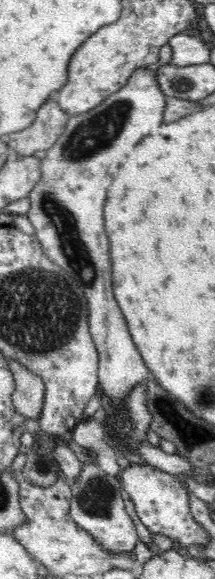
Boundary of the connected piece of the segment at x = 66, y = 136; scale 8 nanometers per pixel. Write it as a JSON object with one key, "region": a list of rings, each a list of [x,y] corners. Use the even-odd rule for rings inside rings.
{"region":[[[147,68],[136,69],[126,85],[116,93],[112,93],[110,97],[106,97],[99,107],[92,112],[69,117],[66,128],[55,145],[48,149],[44,158],[40,159],[41,179],[28,193],[31,206],[26,215],[35,228],[35,235],[44,249],[44,254],[77,280],[88,301],[89,332],[98,352],[99,387],[97,391],[102,389],[105,392],[105,398],[102,401],[103,409],[97,411],[95,417],[104,423],[107,443],[112,446],[112,440],[120,442],[130,452],[138,453],[150,465],[166,473],[183,476],[192,471],[192,464],[188,460],[176,454],[168,454],[160,448],[154,448],[148,441],[133,441],[129,421],[123,417],[125,414],[123,397],[134,389],[134,385],[146,381],[150,376],[150,371],[130,335],[125,317],[112,292],[110,241],[104,229],[104,205],[108,199],[106,197],[108,187],[112,185],[112,173],[118,171],[118,167],[121,167],[127,155],[135,150],[144,138],[155,134],[164,123],[167,95],[158,86],[157,72]]]}

